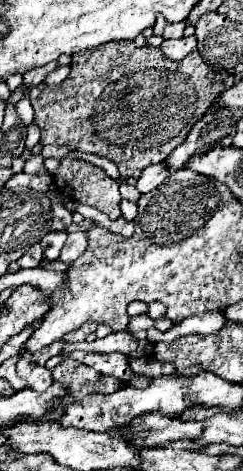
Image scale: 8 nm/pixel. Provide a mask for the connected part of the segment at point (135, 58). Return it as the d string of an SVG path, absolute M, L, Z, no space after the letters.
M112 40L94 50L84 50L72 56L70 76L58 86L46 82L26 88L34 106L34 124L40 128L40 144L68 146L74 152L98 154L112 160L120 176L138 178L138 174L152 164L162 162L188 134L188 130L202 118L206 110L170 110L170 98L158 86L158 70L166 70L170 60L158 48L138 48L128 40Z

